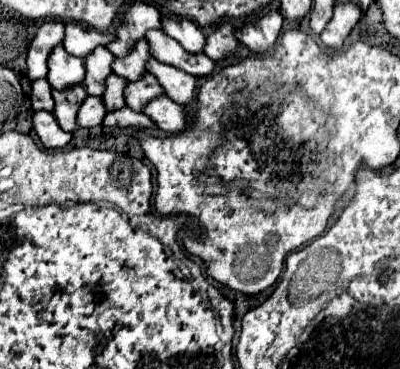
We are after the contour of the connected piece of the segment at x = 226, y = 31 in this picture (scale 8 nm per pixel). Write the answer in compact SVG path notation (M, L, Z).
M221 23L209 37L205 45L205 55L213 61L223 61L239 49L239 39L235 37L235 27L231 23Z

